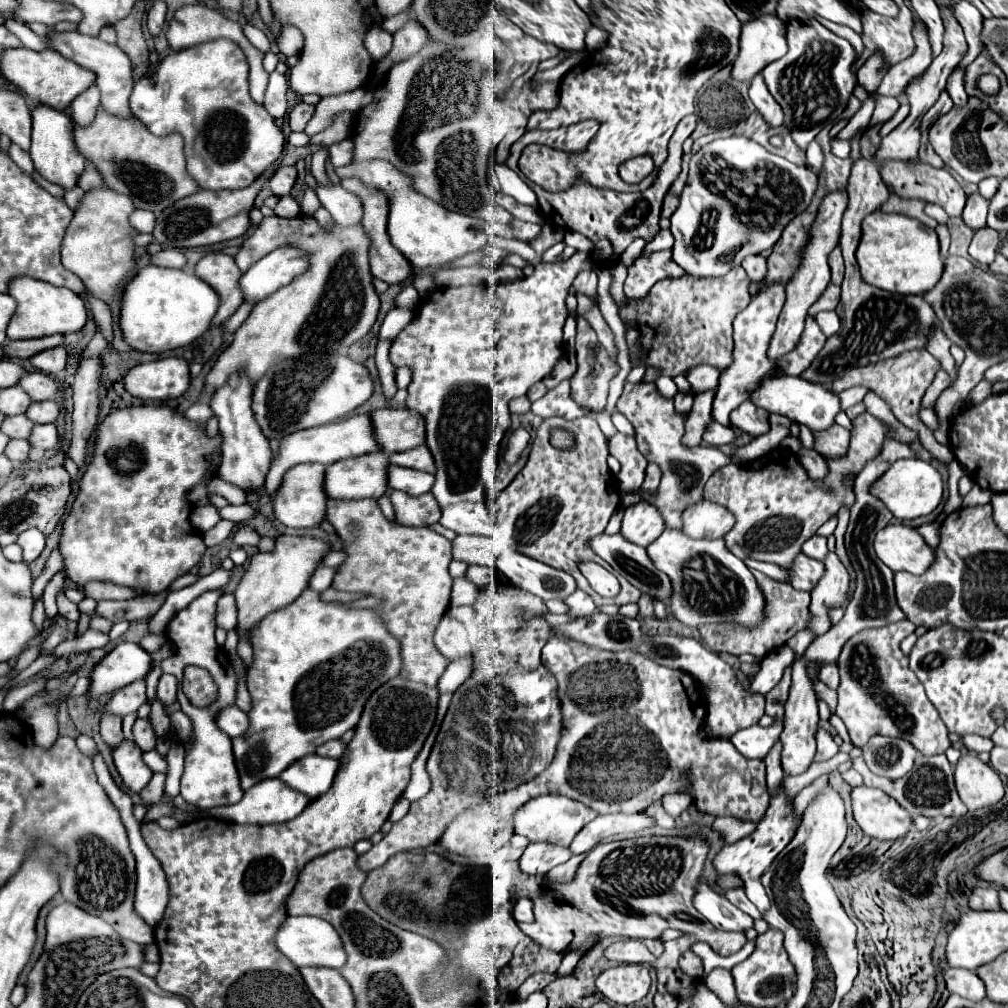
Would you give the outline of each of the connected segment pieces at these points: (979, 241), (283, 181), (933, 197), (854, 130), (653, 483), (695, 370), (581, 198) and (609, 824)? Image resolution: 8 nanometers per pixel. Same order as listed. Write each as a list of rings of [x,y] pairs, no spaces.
[[[981,228],[971,240],[969,256],[979,264],[989,266],[995,260],[995,246],[997,246],[997,232],[993,228]]]
[[[279,166],[269,180],[269,188],[279,198],[289,196],[295,180],[297,180],[297,168],[295,166]]]
[[[887,162],[887,166],[883,166],[883,182],[899,198],[909,198],[909,200],[915,198],[915,200],[939,204],[941,208],[945,208],[949,216],[961,216],[965,208],[965,200],[967,200],[965,192],[947,170],[937,170],[933,166],[913,164],[913,162]]]
[[[870,94],[862,103],[861,108],[849,120],[847,126],[835,137],[835,139],[850,141],[852,138],[865,132],[873,115],[874,105],[875,98],[873,98],[873,94]]]
[[[653,462],[647,464],[647,470],[645,470],[645,482],[641,488],[645,490],[655,490],[659,486],[659,480],[661,480],[661,468]]]
[[[701,364],[701,366],[693,366],[687,370],[685,378],[689,380],[693,392],[699,392],[699,390],[711,390],[717,386],[717,380],[719,380],[719,370],[717,368],[711,368],[707,364]]]
[[[695,114],[683,118],[683,122],[679,124],[679,130],[675,130],[675,134],[669,142],[669,156],[663,162],[663,166],[659,168],[657,180],[653,182],[653,186],[649,186],[643,192],[619,194],[619,192],[611,192],[611,190],[593,190],[593,186],[579,184],[579,186],[573,186],[571,190],[549,194],[549,192],[541,190],[539,186],[535,186],[533,182],[529,182],[531,190],[537,194],[539,208],[541,208],[545,222],[551,220],[557,226],[585,234],[595,244],[595,260],[599,264],[615,262],[635,238],[645,238],[647,242],[653,240],[653,236],[659,232],[657,224],[659,224],[659,216],[661,216],[663,198],[665,198],[667,190],[671,188],[671,184],[681,174],[681,156],[683,156],[681,146],[693,134],[695,126],[697,126]]]
[[[645,812],[635,814],[607,814],[599,816],[593,822],[589,822],[577,836],[575,842],[569,846],[573,854],[583,854],[595,848],[599,842],[607,840],[609,836],[623,834],[623,832],[639,832],[645,828],[655,826],[655,818],[651,818]]]

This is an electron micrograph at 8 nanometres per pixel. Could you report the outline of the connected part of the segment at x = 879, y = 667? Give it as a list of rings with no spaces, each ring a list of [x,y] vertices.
[[[909,620],[883,628],[869,628],[849,638],[841,650],[837,660],[841,674],[837,716],[845,722],[851,742],[859,748],[875,734],[903,738],[925,756],[943,754],[951,746],[949,732],[943,726],[939,712],[927,700],[923,684],[917,680],[909,668],[909,658],[899,648],[901,640],[913,634],[913,630],[915,624]]]

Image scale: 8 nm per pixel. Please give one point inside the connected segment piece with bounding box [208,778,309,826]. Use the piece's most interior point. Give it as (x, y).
(270, 802)

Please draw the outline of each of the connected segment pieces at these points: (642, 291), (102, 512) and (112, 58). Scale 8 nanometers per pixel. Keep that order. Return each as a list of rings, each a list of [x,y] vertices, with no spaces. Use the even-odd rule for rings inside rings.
[[[671,250],[645,254],[629,266],[629,276],[625,280],[625,296],[631,300],[645,298],[655,282],[679,276],[683,276],[683,270],[679,270],[679,266],[671,262]]]
[[[137,406],[109,414],[97,428],[95,454],[81,478],[73,510],[63,524],[59,546],[65,558],[67,578],[77,586],[89,580],[103,580],[159,594],[165,592],[175,578],[197,566],[207,546],[187,520],[191,512],[187,492],[203,480],[213,462],[213,450],[217,448],[221,448],[219,436],[215,440],[209,438],[205,428],[185,420],[183,414],[167,406]]]
[[[51,32],[45,38],[51,50],[97,74],[97,88],[101,90],[101,108],[105,112],[119,118],[133,118],[129,108],[129,94],[133,90],[133,72],[127,54],[119,46],[107,44],[97,36],[85,36],[79,32]]]

